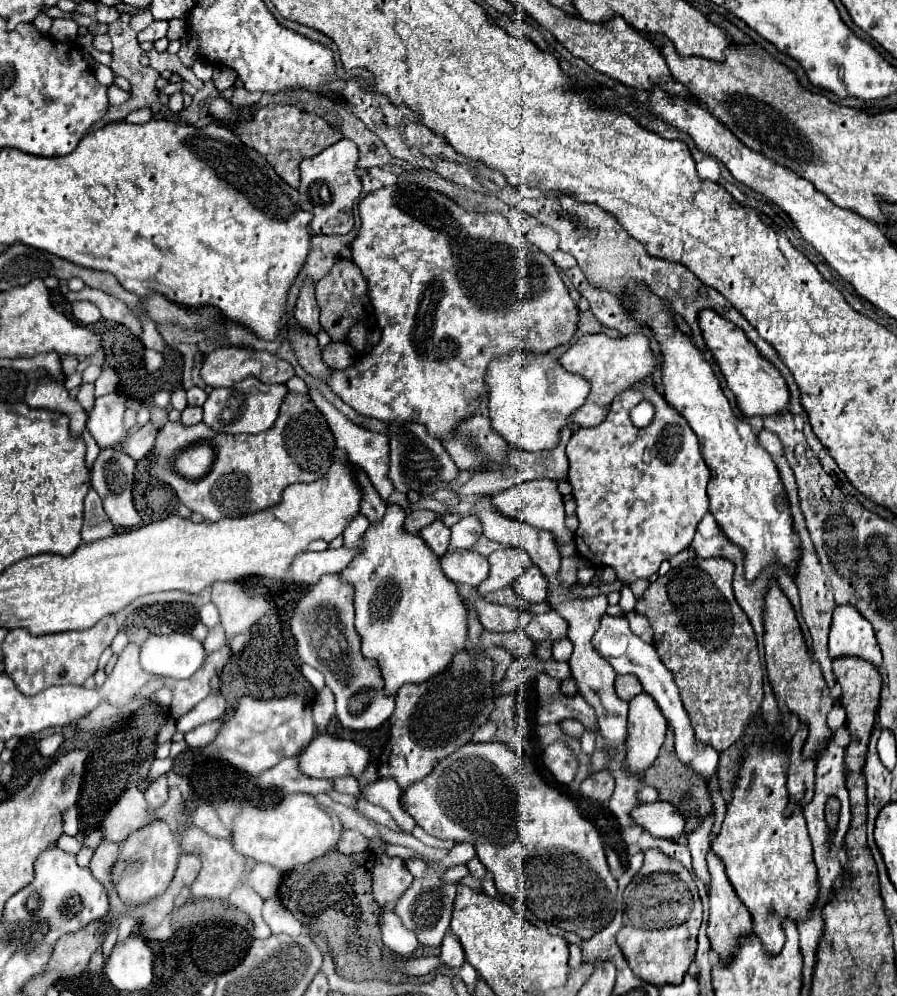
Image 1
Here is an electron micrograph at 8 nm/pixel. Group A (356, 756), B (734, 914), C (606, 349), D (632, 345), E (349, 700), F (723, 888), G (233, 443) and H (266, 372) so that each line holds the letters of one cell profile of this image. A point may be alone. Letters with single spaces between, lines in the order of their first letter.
A
B F
C D
E
G
H

